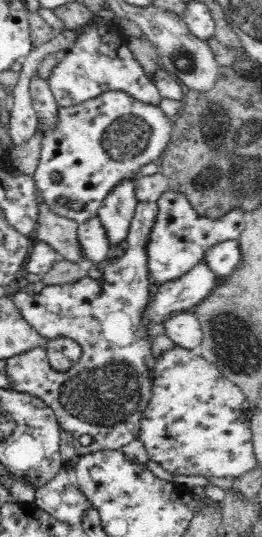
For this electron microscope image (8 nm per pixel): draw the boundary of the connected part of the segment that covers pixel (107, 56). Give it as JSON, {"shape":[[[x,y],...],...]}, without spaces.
{"shape":[[[96,29],[85,32],[80,32],[74,39],[74,45],[65,52],[62,61],[58,61],[58,65],[52,69],[48,77],[47,82],[59,107],[78,105],[104,92],[114,90],[126,92],[142,103],[158,106],[162,98],[159,89],[134,57],[126,44],[127,40],[111,31],[106,35],[96,33]]]}

